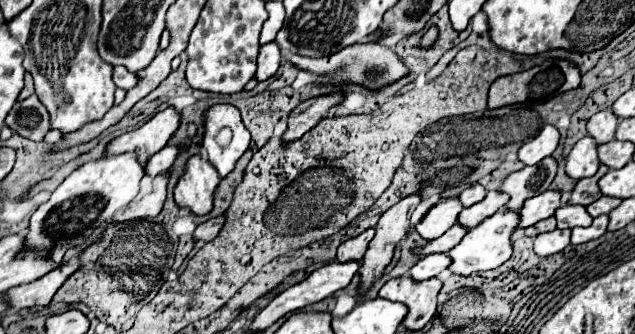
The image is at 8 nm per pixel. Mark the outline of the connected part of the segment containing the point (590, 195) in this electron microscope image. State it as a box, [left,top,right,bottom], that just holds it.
[569,165,609,207]

